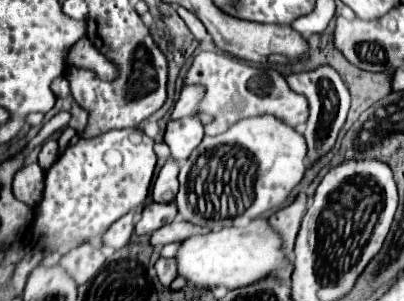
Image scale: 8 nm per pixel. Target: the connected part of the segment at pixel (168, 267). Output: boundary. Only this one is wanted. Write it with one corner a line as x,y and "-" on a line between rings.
158,259
156,261
156,273
158,273
158,279
162,285
170,285
176,275
178,275
178,267
176,267
176,261
174,259

